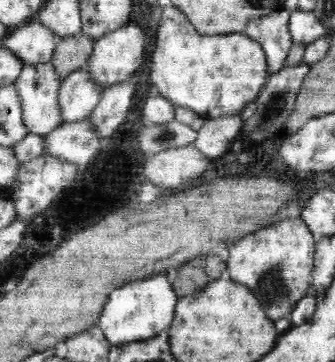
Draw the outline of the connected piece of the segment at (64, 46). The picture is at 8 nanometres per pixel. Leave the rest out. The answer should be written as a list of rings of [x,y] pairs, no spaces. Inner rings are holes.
[[[83,33],[60,38],[55,41],[55,51],[51,63],[61,79],[65,79],[75,70],[84,68],[95,41]]]

